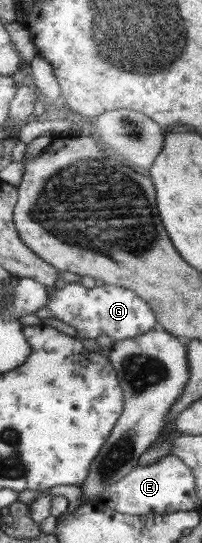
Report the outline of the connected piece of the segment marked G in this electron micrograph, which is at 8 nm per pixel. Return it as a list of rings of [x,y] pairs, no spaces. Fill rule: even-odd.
[[[79,282],[66,283],[63,289],[57,290],[49,299],[46,307],[59,321],[75,327],[79,331],[79,337],[88,343],[94,341],[102,333],[109,335],[115,343],[157,327],[155,315],[151,313],[149,305],[141,301],[135,293],[121,289],[117,285],[105,284],[102,287],[87,289]]]

